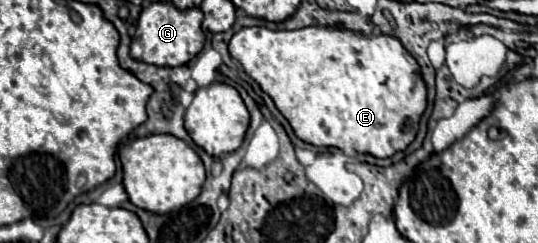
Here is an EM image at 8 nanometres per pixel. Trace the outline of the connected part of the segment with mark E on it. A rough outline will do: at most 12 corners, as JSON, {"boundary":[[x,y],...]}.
{"boundary":[[247,27],[229,53],[309,145],[385,159],[427,107],[399,39]]}

